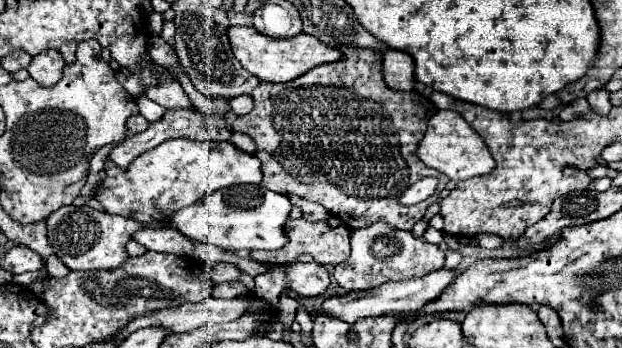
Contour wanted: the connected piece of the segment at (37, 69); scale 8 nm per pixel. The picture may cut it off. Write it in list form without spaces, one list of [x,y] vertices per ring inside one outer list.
[[[47,49],[33,57],[27,71],[39,85],[51,87],[61,79],[63,67],[65,67],[65,61],[63,61],[61,53],[57,49]]]

